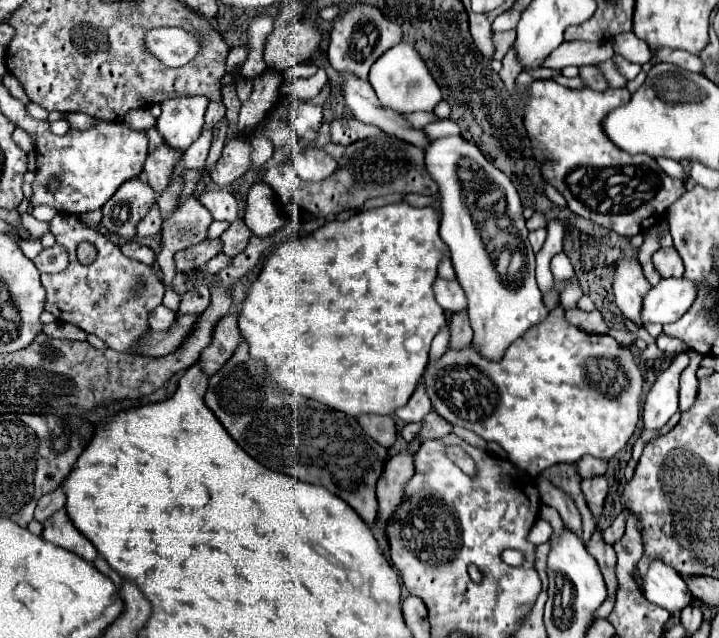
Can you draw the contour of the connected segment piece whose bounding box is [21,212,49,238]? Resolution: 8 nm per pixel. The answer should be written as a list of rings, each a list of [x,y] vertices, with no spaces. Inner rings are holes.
[[[23,212],[23,214],[21,214],[21,220],[23,220],[23,226],[31,232],[31,238],[41,238],[41,236],[49,230],[49,224],[47,224],[47,222],[35,220],[29,212]]]

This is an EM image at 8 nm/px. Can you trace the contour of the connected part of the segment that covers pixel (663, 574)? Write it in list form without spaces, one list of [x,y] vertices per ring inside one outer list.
[[[659,560],[651,562],[643,582],[645,598],[669,612],[679,612],[693,602],[693,594],[689,592],[685,580]]]

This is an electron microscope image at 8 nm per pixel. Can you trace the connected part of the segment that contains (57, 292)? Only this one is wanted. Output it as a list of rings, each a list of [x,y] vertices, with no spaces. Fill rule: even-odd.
[[[57,214],[51,220],[51,232],[57,244],[69,250],[69,266],[59,274],[41,274],[41,284],[47,290],[45,310],[57,320],[73,324],[87,334],[99,336],[107,348],[117,352],[133,352],[133,344],[145,336],[149,330],[147,316],[163,300],[163,284],[157,278],[153,266],[141,264],[123,256],[121,248],[109,238],[81,226],[73,214]],[[81,242],[91,242],[97,248],[97,258],[91,264],[81,264],[77,260],[77,246]],[[147,280],[141,294],[137,294],[137,282]]]

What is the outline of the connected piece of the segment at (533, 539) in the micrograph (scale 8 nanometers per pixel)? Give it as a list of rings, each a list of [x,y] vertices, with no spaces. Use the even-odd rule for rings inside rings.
[[[537,518],[537,522],[531,526],[531,532],[527,534],[527,540],[531,542],[531,544],[543,544],[543,542],[547,542],[549,538],[551,538],[551,534],[553,534],[553,528],[551,528],[551,524],[549,522],[545,522],[545,520],[541,520],[541,518]]]

